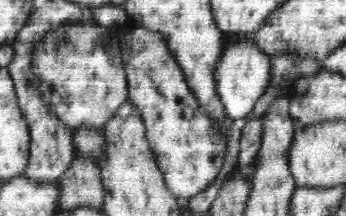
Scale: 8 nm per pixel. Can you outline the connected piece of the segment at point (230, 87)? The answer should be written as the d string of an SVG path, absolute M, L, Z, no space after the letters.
M248 37L230 44L224 50L224 54L218 60L218 66L214 70L214 83L216 83L218 98L231 120L244 119L253 110L256 100L265 94L266 89L273 82L270 60L270 56L260 51L254 45L254 41L250 41Z

